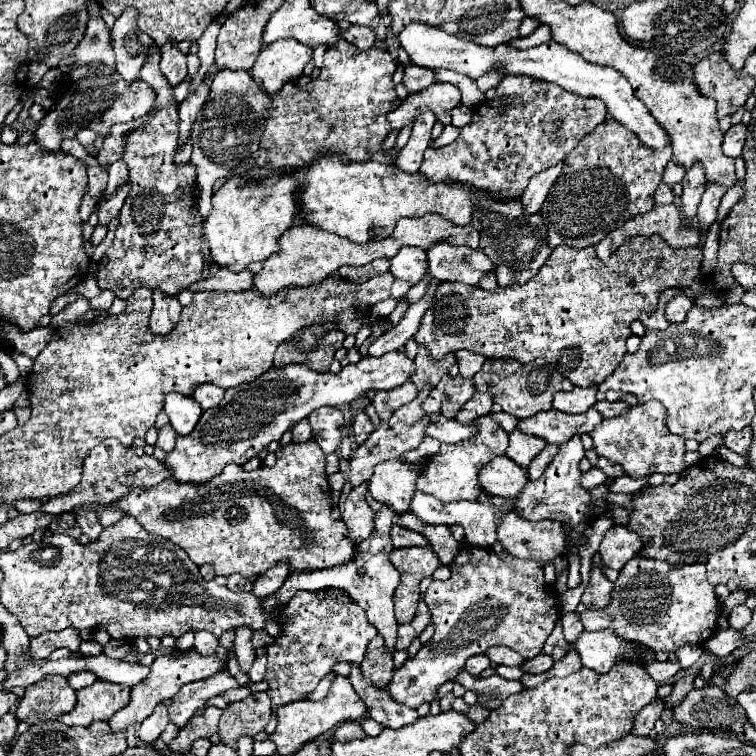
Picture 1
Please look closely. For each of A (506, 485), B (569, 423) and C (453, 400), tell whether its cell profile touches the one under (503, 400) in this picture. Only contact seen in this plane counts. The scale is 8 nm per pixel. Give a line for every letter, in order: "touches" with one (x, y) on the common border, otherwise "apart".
A: apart
B: touches (536, 414)
C: touches (474, 384)

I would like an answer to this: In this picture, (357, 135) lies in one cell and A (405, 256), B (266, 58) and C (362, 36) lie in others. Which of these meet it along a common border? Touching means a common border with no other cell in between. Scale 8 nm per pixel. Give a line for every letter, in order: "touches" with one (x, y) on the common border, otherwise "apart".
A: apart
B: touches (282, 86)
C: touches (356, 46)

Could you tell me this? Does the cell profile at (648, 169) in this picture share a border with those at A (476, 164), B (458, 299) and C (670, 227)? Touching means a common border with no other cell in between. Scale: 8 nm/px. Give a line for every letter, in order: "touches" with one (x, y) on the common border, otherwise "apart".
A: touches (582, 139)
B: touches (573, 248)
C: touches (623, 225)

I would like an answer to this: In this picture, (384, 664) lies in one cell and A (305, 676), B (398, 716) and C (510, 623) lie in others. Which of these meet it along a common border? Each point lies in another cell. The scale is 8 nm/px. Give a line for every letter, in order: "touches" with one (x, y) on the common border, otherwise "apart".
A: touches (366, 648)
B: touches (369, 679)
C: touches (391, 678)

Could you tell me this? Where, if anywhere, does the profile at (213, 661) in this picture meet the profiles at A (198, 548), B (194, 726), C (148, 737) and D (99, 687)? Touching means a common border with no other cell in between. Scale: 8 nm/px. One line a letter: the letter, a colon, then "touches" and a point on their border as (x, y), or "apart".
A: apart
B: apart
C: touches (150, 714)
D: touches (124, 706)

